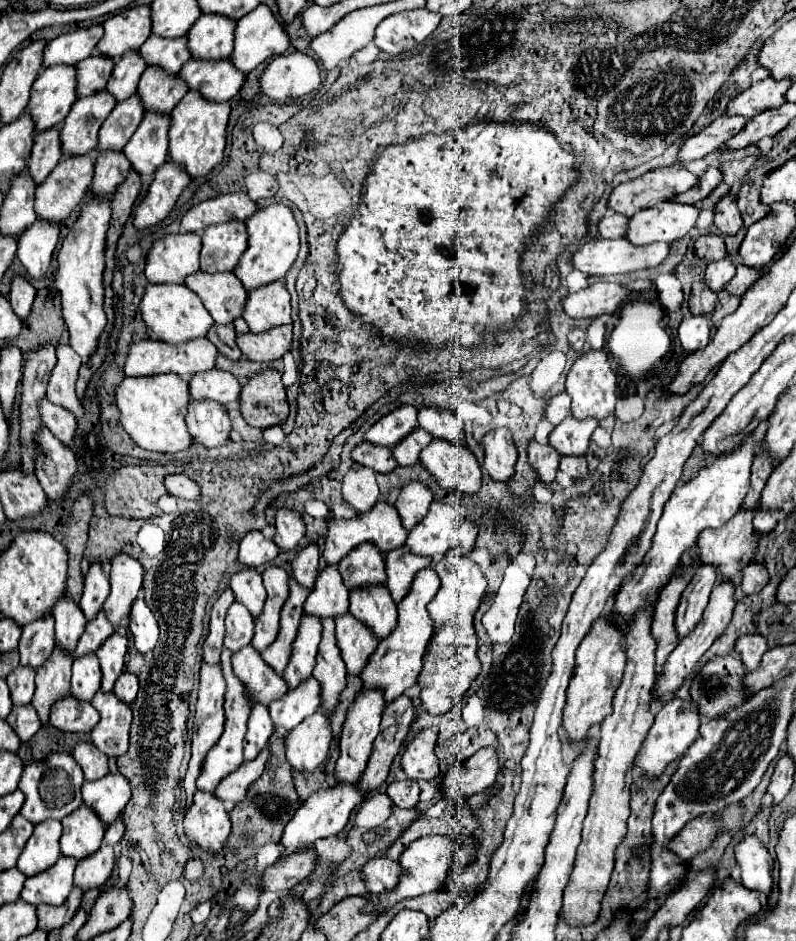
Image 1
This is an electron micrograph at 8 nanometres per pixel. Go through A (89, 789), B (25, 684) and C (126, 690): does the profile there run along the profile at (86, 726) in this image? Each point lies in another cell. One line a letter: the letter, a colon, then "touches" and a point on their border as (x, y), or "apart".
A: apart
B: apart
C: apart

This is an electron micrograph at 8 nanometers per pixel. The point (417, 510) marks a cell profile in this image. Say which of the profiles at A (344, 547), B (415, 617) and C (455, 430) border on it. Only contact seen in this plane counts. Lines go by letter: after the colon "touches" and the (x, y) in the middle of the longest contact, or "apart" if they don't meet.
A: touches (400, 518)
B: apart
C: apart

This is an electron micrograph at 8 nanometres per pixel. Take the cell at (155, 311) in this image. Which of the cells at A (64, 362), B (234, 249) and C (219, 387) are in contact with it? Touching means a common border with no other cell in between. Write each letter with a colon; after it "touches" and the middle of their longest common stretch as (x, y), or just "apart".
A: apart
B: apart
C: apart

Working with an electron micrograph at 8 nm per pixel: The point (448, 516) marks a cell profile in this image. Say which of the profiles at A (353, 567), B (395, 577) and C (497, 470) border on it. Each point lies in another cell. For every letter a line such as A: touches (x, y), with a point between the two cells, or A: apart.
A: apart
B: touches (416, 554)
C: apart

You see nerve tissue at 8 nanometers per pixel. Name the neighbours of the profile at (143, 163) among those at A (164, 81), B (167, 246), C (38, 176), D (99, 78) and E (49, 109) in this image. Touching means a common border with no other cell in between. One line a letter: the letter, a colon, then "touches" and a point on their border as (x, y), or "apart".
A: touches (156, 113)
B: apart
C: apart
D: apart
E: apart

